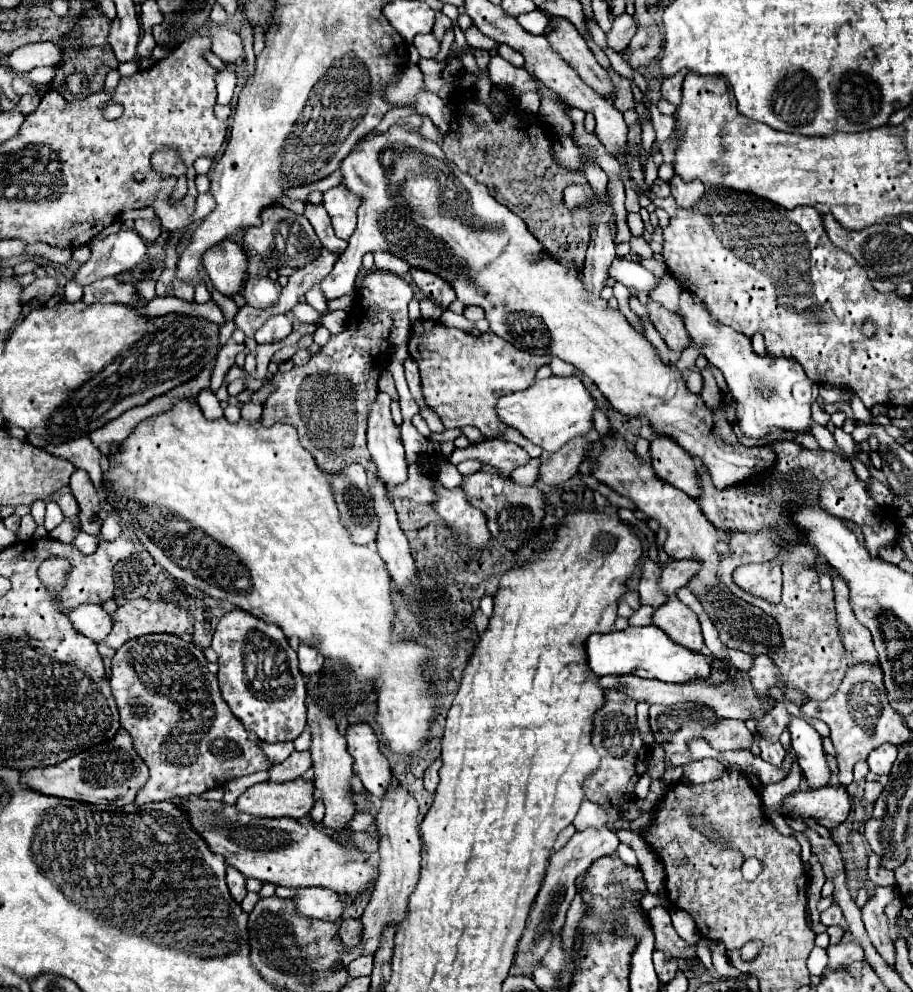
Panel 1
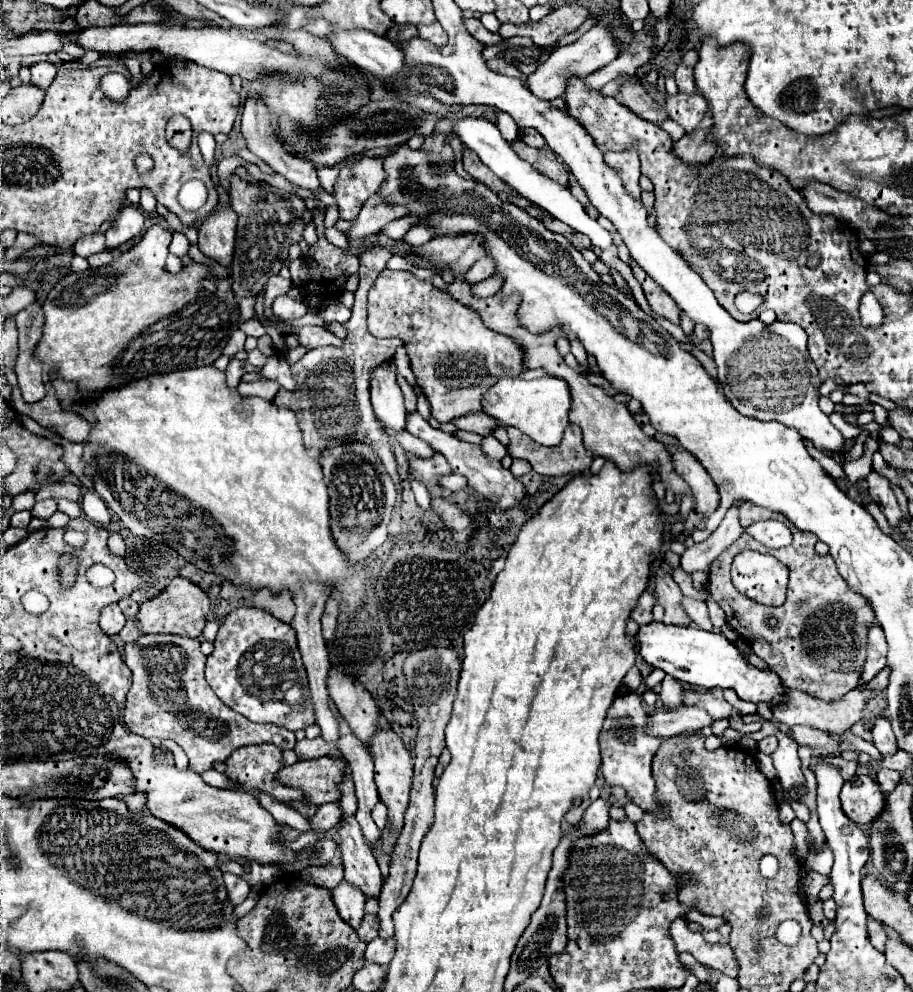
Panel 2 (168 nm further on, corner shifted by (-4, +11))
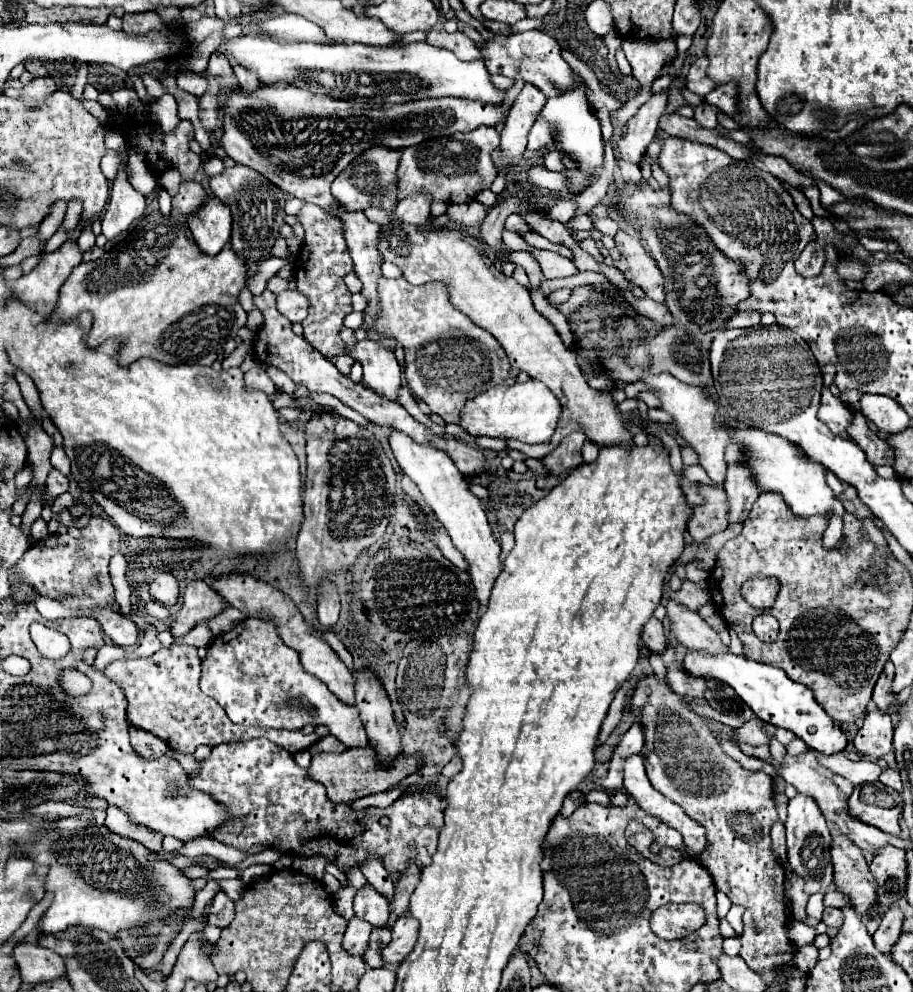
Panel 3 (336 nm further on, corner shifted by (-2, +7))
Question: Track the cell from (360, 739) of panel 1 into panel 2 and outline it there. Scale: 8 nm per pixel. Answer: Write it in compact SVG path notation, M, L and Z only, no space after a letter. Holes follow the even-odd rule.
M330 668L328 672L328 692L356 736L364 744L370 744L378 718L378 708L370 692L338 668Z

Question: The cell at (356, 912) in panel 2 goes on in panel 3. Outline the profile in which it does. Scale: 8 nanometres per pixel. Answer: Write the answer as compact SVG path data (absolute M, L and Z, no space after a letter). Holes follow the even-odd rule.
M354 916L348 920L348 926L346 926L346 932L344 932L344 950L348 950L350 954L358 954L362 956L364 950L366 950L366 944L368 944L368 936L370 936L370 930L372 926L366 924L366 920Z

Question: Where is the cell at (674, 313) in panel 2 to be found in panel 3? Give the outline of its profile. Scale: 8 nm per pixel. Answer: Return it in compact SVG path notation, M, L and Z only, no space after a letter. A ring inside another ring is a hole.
M618 230L614 240L616 240L616 248L622 254L622 258L616 262L616 266L622 270L626 280L630 284L640 286L644 290L644 294L648 298L652 298L654 302L664 304L666 292L664 292L662 272L658 270L656 262L646 252L644 244L638 244L638 238L634 238L632 234L626 234L622 230Z

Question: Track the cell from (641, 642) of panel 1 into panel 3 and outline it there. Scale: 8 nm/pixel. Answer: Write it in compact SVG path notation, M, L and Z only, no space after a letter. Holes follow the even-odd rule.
M694 650L684 654L682 668L688 676L704 678L704 680L718 680L722 684L728 684L752 708L752 712L760 720L794 732L810 748L822 754L832 754L832 752L840 752L846 748L846 742L848 742L846 732L842 732L840 726L832 722L832 718L824 712L822 706L818 706L818 702L814 700L812 692L806 686L792 682L780 668L760 664L744 656L736 656L732 652L710 656L708 652L694 652Z

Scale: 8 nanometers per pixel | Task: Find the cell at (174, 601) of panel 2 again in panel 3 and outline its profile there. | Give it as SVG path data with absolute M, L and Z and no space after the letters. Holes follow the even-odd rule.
M204 580L188 582L180 602L182 606L178 614L168 622L168 630L172 632L174 638L186 636L194 626L214 618L226 608L218 592L214 592Z

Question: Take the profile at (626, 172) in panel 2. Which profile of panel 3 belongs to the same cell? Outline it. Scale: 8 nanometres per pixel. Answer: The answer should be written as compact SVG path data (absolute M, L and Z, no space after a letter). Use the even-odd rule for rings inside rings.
M666 90L660 94L652 94L652 98L628 120L626 134L618 142L618 158L620 160L640 164L648 144L656 136L658 118L666 110L666 100L668 100Z

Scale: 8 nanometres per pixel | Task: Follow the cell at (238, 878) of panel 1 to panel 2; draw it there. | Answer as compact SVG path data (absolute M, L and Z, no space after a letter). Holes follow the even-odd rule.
M224 874L224 886L226 886L226 892L228 892L228 900L236 906L240 902L246 900L248 892L250 892L250 886L246 880L242 880L240 876L236 874Z

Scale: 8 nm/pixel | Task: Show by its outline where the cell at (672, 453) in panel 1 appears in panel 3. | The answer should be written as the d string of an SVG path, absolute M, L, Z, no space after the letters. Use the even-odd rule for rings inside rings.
M696 484L700 496L704 498L704 504L696 506L690 522L688 522L688 532L694 538L694 542L702 542L706 536L726 530L726 492L716 486L708 484Z

